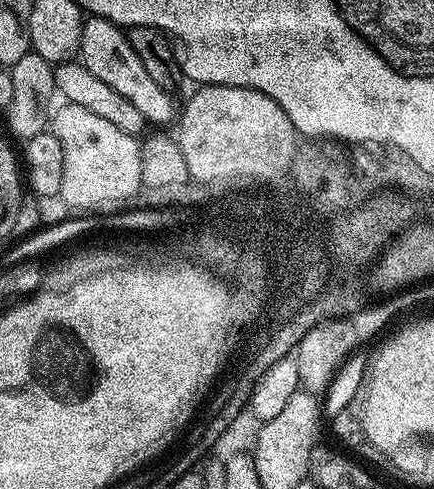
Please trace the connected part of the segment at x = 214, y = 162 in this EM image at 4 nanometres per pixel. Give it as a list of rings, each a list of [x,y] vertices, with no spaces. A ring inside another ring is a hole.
[[[205,84],[195,90],[197,92],[189,98],[185,106],[183,104],[182,113],[178,118],[178,143],[182,150],[182,158],[186,158],[186,170],[192,169],[200,180],[216,184],[238,185],[243,180],[264,180],[270,186],[291,173],[298,149],[298,133],[288,115],[282,110],[282,106],[274,102],[274,98],[253,88],[225,84]]]

